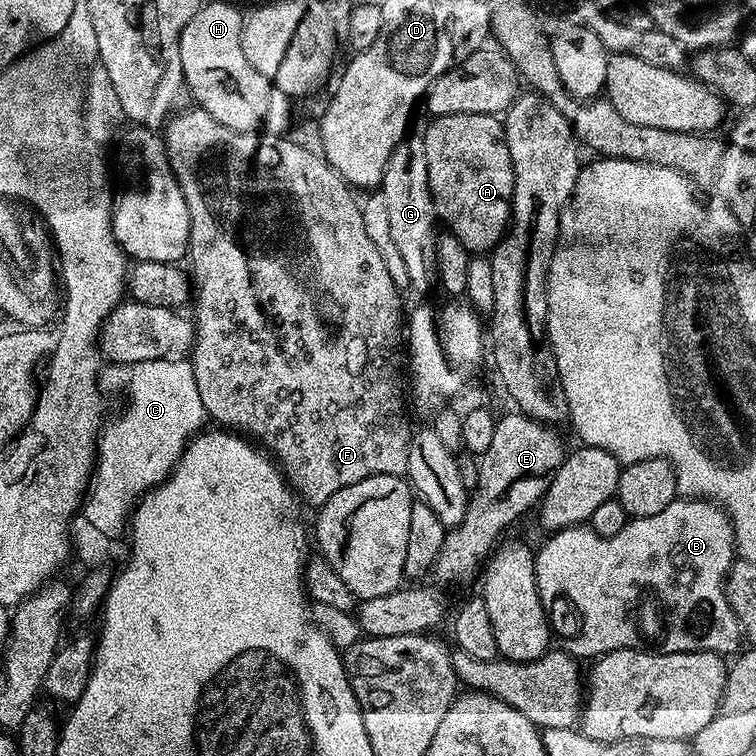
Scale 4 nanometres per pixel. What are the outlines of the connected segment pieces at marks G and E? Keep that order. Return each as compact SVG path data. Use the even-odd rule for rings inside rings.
M412 134L394 148L383 172L380 195L386 202L390 235L406 265L409 287L426 292L437 283L438 217L430 194L426 150L423 137Z
M519 410L497 419L490 448L478 456L478 482L469 495L466 514L460 524L444 533L444 544L434 565L434 573L442 583L464 584L475 572L477 575L481 562L487 561L497 547L500 531L543 500L566 455L564 440L556 430Z

